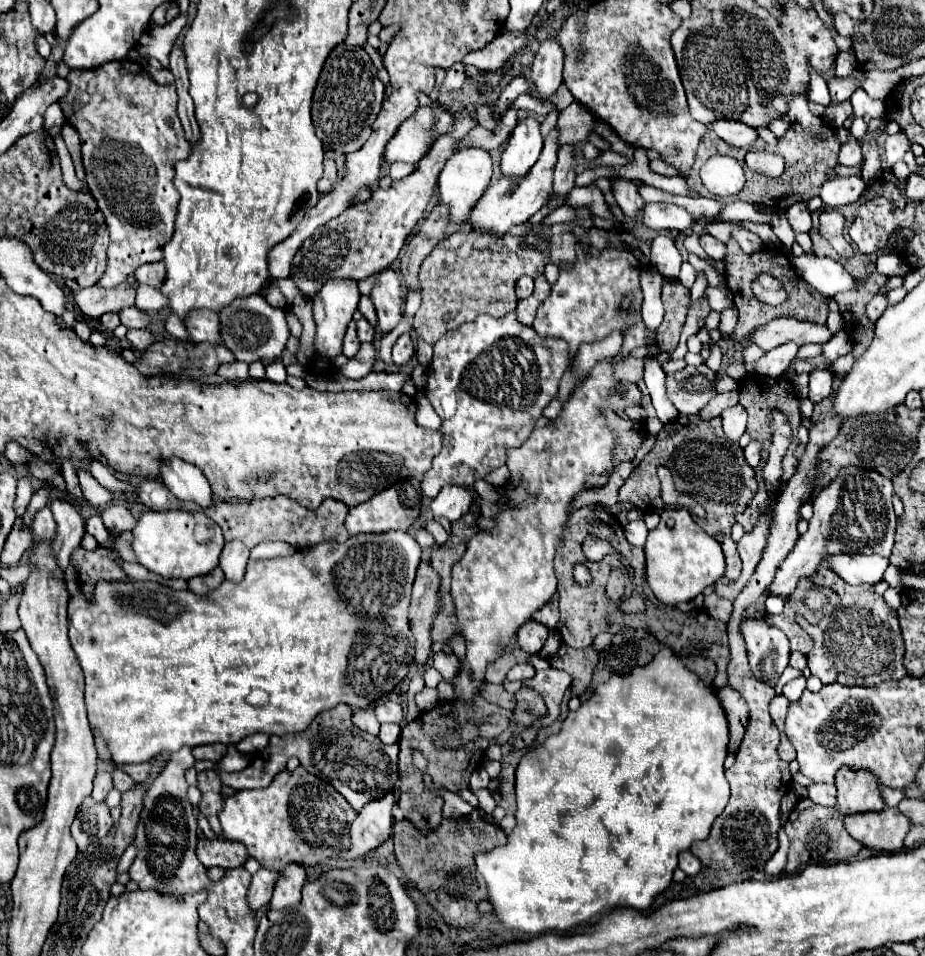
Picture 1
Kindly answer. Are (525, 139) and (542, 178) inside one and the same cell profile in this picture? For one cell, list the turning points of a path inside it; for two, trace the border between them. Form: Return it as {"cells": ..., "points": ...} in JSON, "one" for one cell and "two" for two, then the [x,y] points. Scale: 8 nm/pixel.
{"cells":"two","points":[[503,176],[511,177],[514,185],[521,182],[522,177],[538,161],[543,149],[543,138]]}

